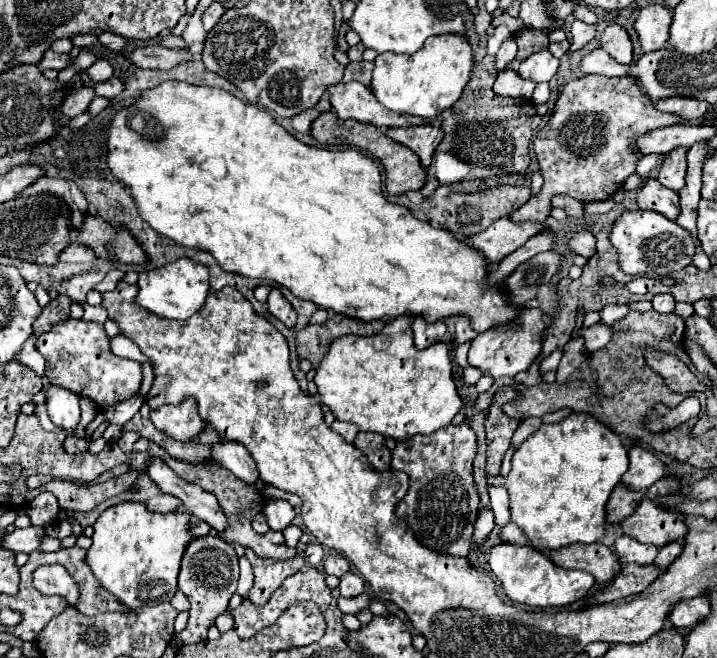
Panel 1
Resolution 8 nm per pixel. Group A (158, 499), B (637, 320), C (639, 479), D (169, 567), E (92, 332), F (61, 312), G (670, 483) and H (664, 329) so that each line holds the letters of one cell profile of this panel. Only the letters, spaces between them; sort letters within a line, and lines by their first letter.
A
B H
C
D
E
F
G

